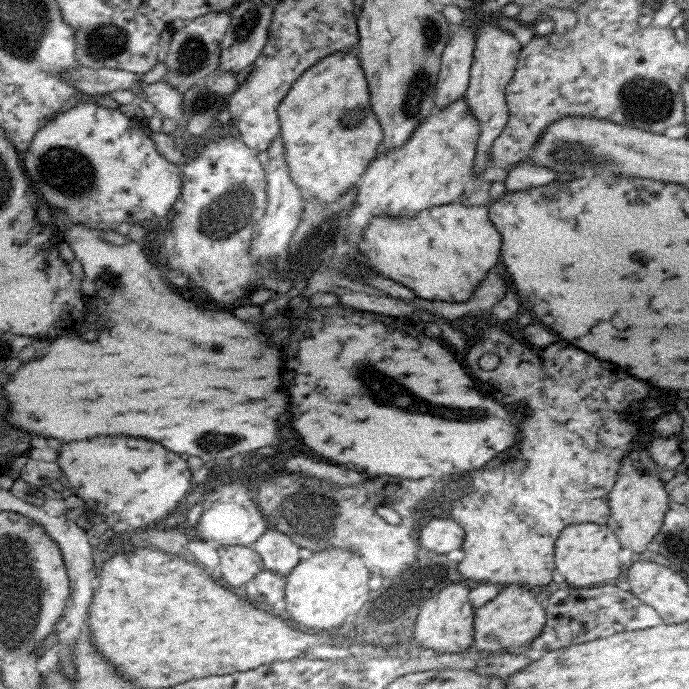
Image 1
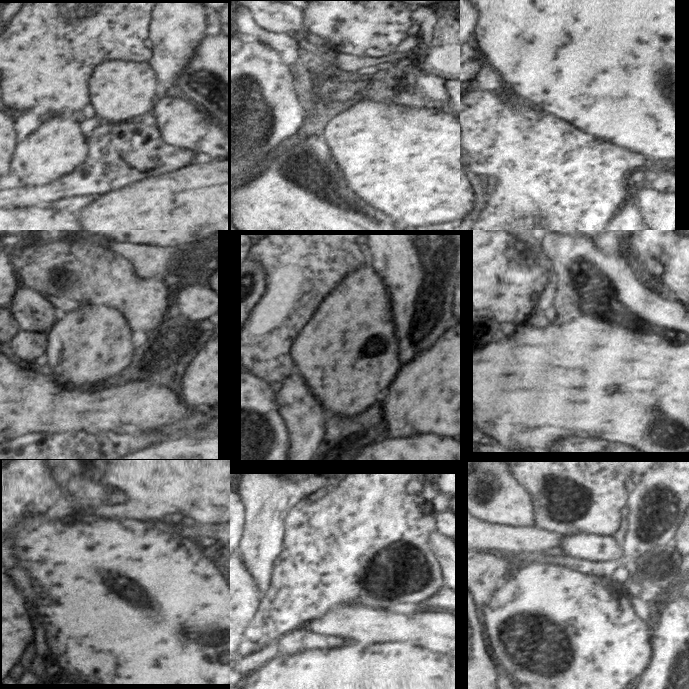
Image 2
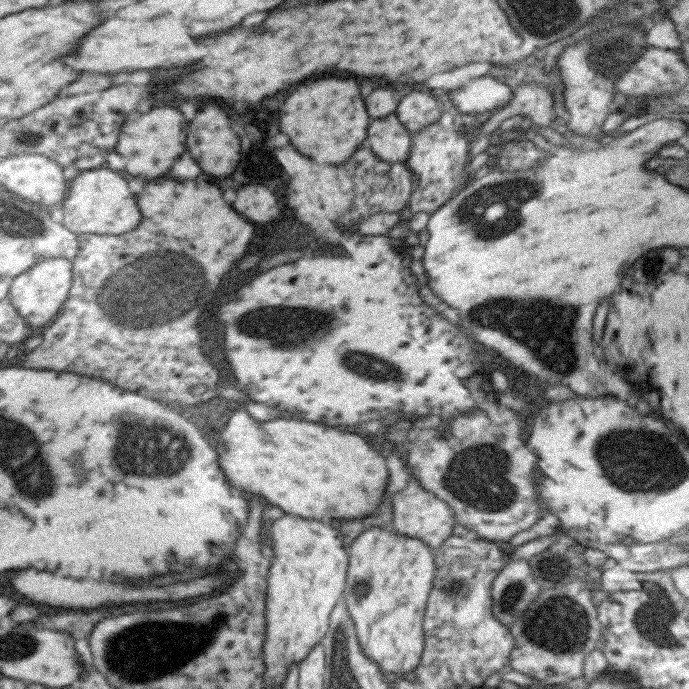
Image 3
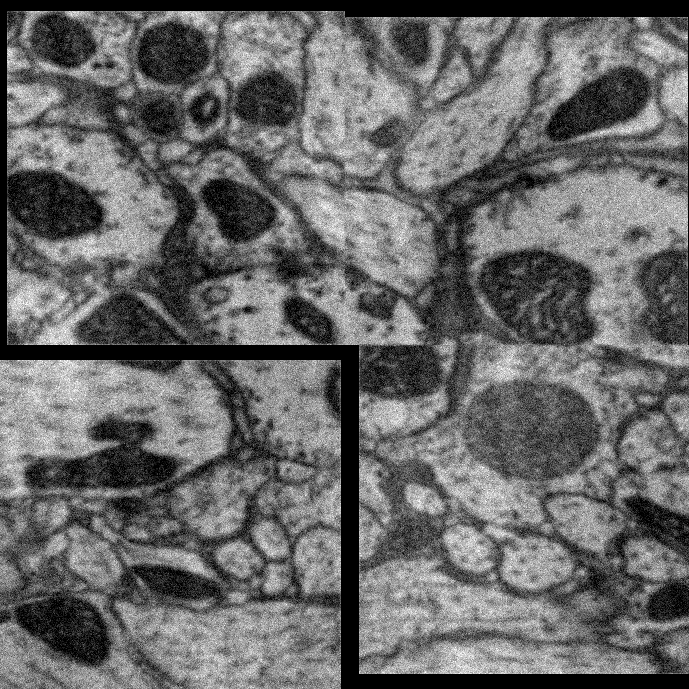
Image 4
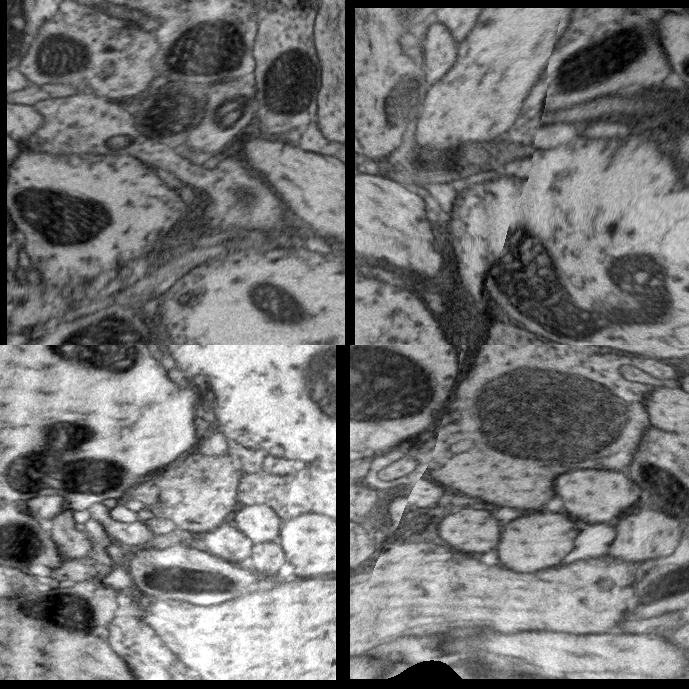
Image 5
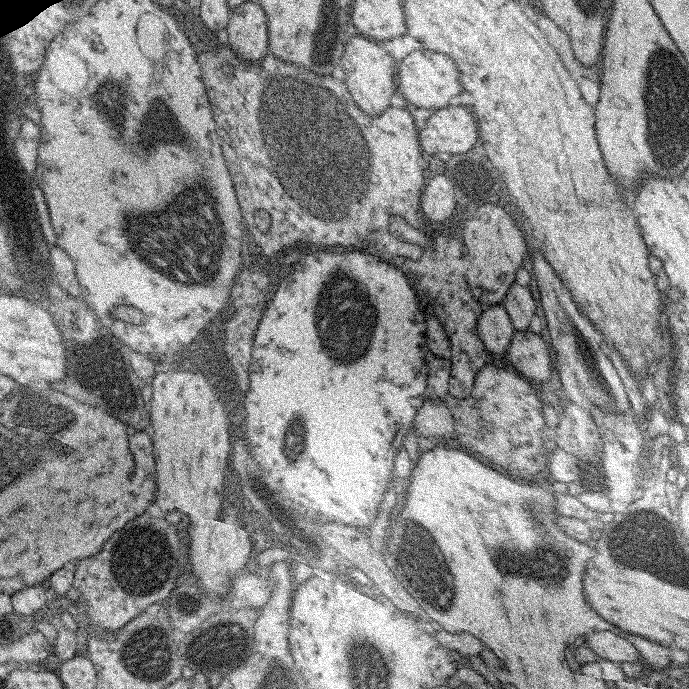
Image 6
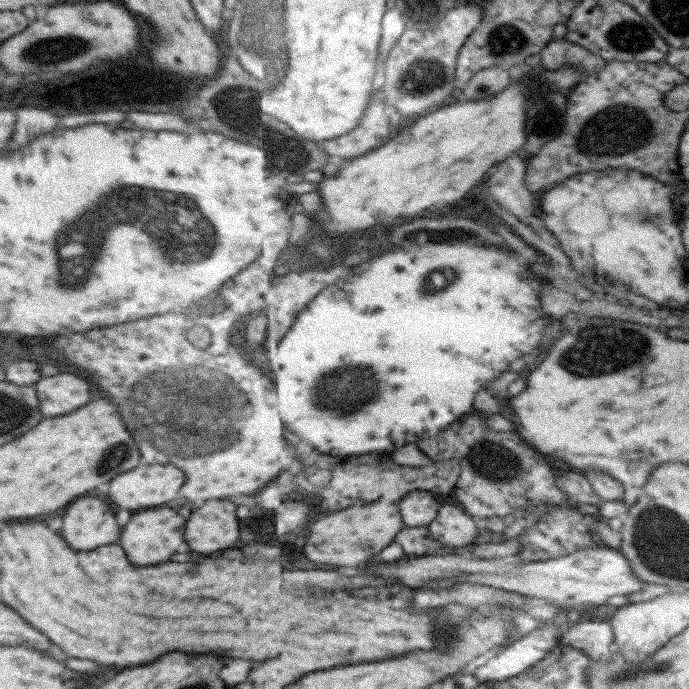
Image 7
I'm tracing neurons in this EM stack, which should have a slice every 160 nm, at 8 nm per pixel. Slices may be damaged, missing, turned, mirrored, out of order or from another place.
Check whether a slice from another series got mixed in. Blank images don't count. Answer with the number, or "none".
none

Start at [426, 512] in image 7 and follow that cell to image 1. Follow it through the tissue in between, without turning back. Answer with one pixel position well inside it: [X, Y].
[279, 554]

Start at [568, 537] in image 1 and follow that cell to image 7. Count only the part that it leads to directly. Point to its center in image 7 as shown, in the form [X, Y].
[157, 484]

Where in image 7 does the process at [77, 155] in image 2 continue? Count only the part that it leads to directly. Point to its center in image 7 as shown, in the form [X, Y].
[154, 536]

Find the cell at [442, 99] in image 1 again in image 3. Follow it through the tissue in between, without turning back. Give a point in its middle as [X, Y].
[311, 673]

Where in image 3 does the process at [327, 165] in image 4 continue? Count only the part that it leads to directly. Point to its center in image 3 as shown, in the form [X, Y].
[417, 513]

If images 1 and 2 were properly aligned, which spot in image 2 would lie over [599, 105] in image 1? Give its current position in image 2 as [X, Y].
[365, 579]

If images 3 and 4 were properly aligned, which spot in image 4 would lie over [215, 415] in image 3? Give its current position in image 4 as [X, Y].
[463, 312]

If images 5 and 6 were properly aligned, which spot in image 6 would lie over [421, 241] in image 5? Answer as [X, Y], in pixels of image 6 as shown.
[197, 354]

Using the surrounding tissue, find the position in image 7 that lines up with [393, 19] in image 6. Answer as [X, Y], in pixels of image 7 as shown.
[91, 541]

